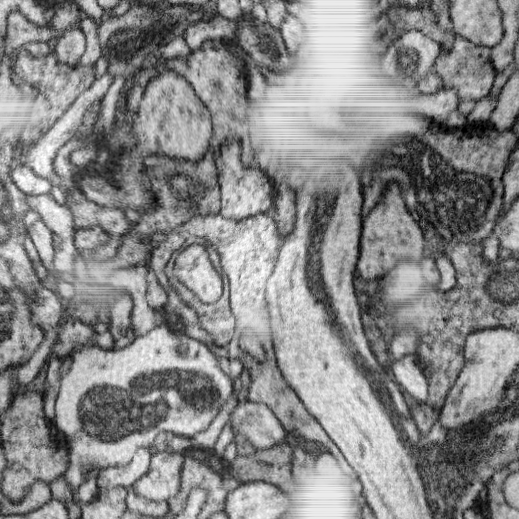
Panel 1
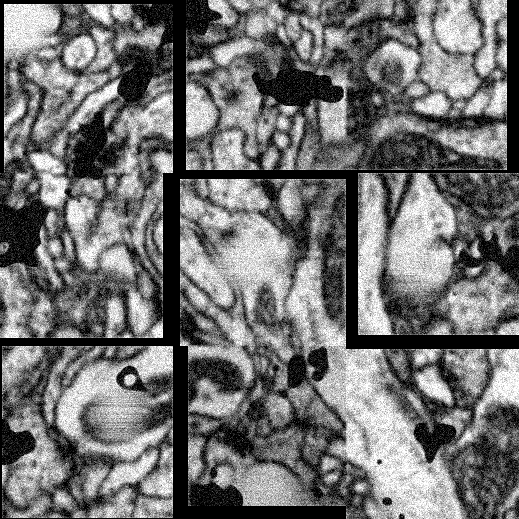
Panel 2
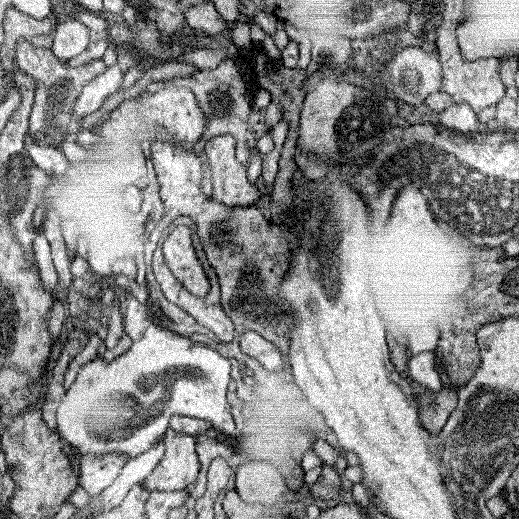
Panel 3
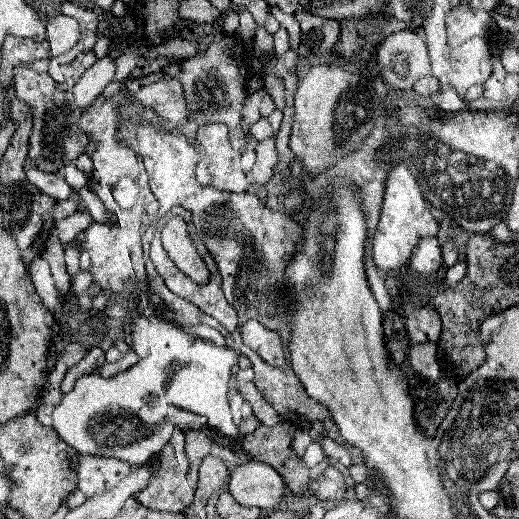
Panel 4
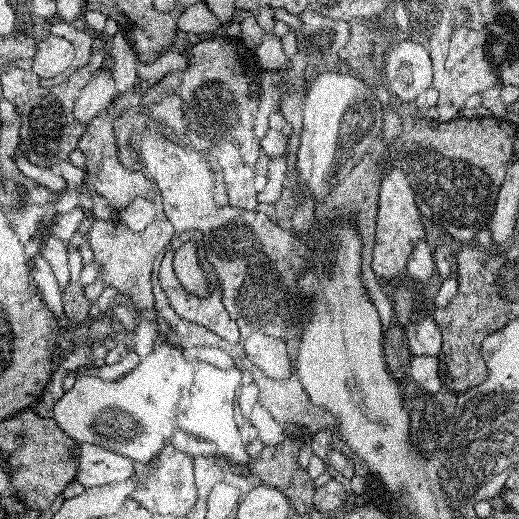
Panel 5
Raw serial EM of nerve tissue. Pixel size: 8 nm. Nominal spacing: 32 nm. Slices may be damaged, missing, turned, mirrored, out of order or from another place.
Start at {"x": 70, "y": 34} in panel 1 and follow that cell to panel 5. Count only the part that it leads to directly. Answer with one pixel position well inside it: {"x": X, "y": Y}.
{"x": 55, "y": 55}

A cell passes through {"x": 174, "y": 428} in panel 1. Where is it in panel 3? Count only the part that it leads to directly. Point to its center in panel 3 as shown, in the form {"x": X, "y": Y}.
{"x": 127, "y": 404}

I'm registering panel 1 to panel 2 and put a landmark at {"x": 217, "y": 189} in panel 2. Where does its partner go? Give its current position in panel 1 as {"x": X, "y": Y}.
{"x": 229, "y": 201}

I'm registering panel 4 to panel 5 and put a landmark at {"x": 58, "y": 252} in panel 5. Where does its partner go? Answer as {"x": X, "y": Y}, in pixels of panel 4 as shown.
{"x": 56, "y": 254}

